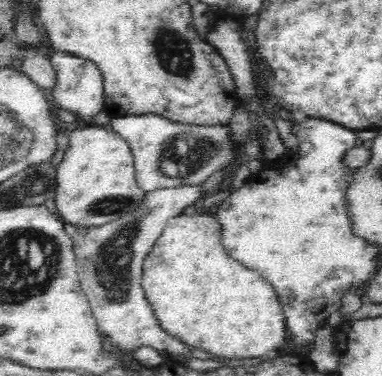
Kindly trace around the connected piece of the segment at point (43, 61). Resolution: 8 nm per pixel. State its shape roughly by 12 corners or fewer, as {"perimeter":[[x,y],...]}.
{"perimeter":[[19,47],[24,71],[47,93],[56,69],[40,49]]}

